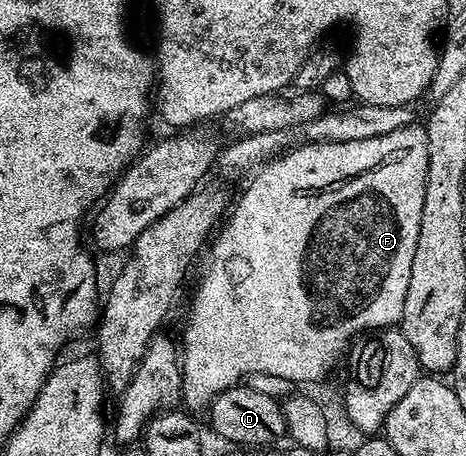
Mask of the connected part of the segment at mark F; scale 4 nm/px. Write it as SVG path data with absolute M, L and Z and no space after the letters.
M419 126L393 130L393 134L385 134L381 138L365 138L361 142L301 144L264 163L250 177L251 185L240 194L236 204L234 201L225 223L218 229L214 237L215 245L214 240L210 245L211 257L208 258L207 265L203 268L203 277L195 288L195 297L191 300L187 321L183 324L183 340L181 339L182 403L188 404L188 409L206 409L217 394L236 387L240 381L253 374L283 375L296 382L319 380L338 360L340 363L341 357L356 338L398 325L403 318L405 294L409 290L409 274L413 250L417 250L417 234L421 234L421 206L425 202L428 170L427 133Z

